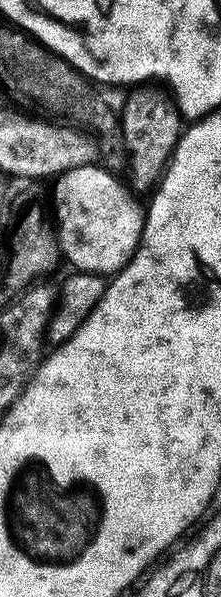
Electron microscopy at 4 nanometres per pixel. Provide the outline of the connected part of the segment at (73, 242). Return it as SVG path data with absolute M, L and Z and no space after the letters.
M90 163L84 167L78 167L77 169L69 169L64 175L60 175L54 180L53 186L55 186L55 192L52 193L51 199L55 202L55 215L53 211L55 235L59 238L59 250L62 258L66 260L66 262L68 259L68 261L72 263L72 268L74 268L75 271L91 271L94 275L102 275L104 277L114 276L116 273L123 270L123 266L135 256L135 251L139 248L139 239L143 236L144 208L141 205L139 207L138 203L133 199L135 197L132 195L132 192L128 190L122 182L119 184L115 179L118 178L116 178L112 172L108 171L106 166Z

